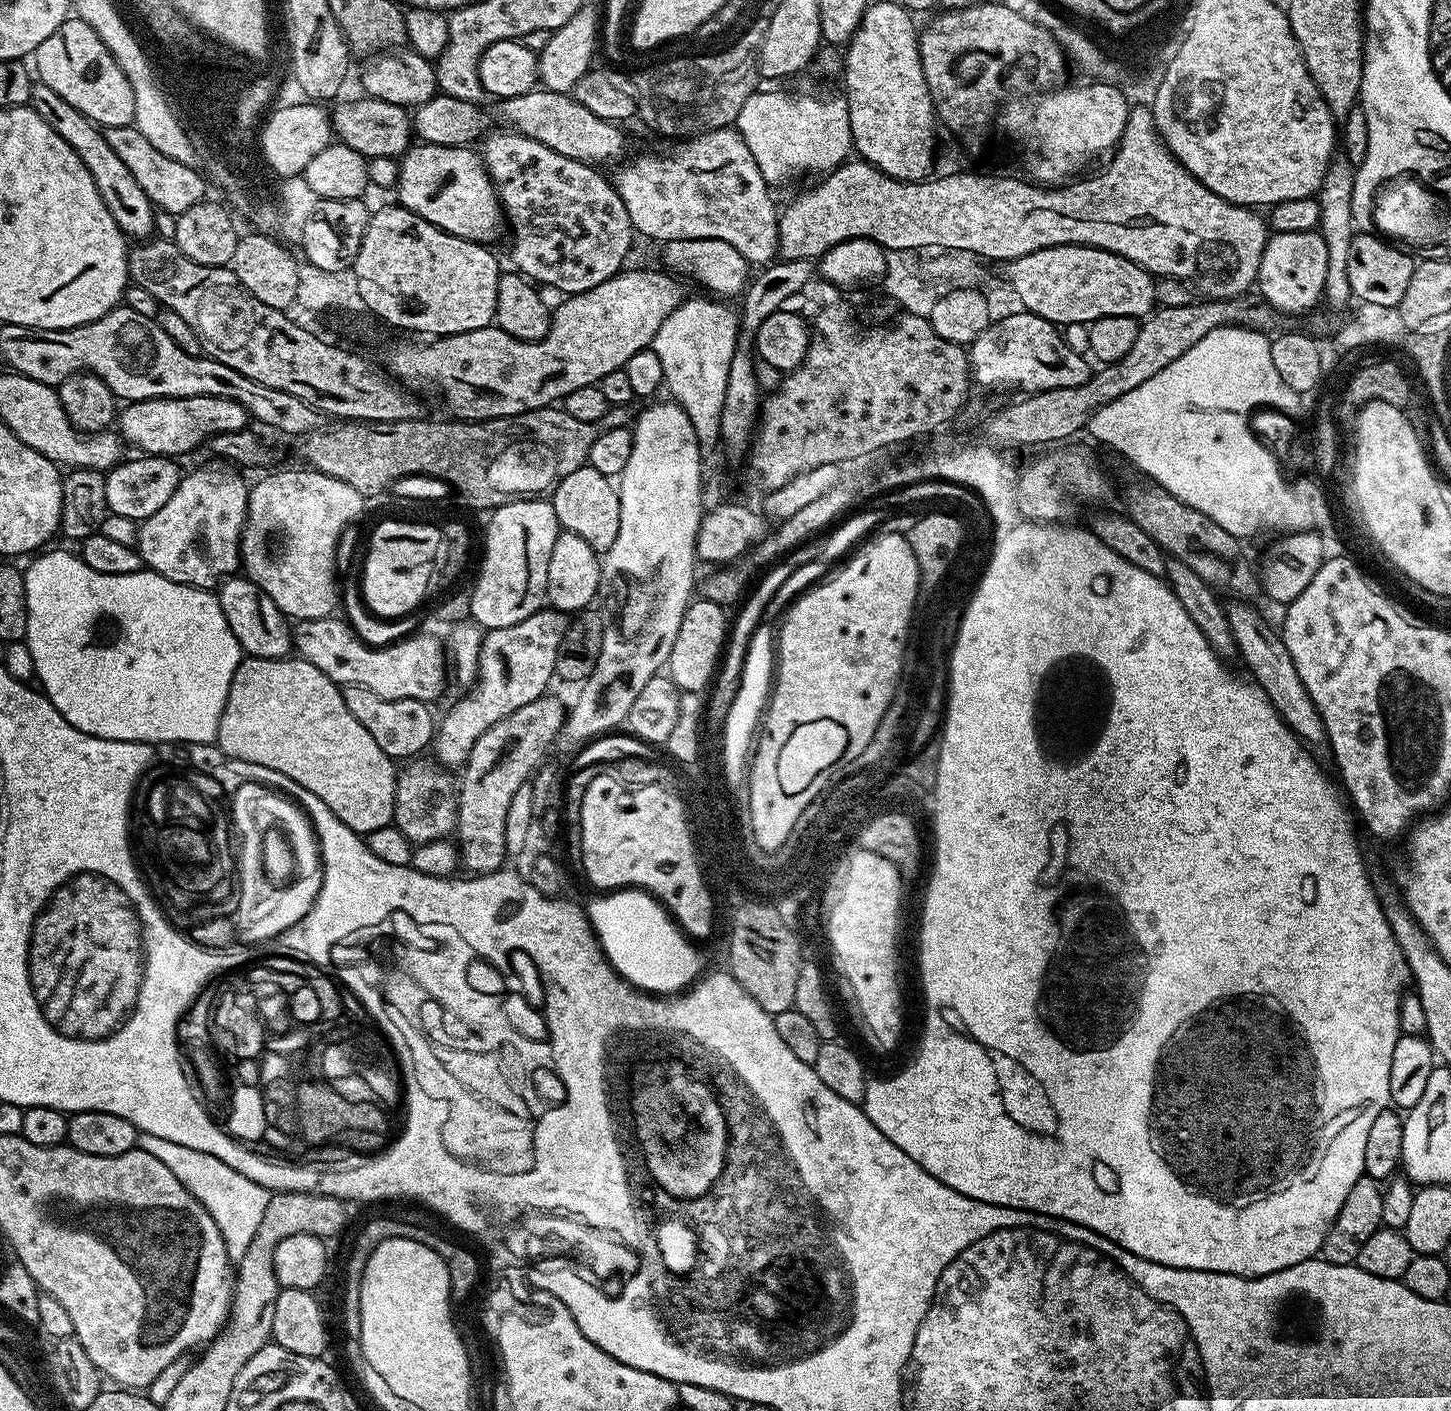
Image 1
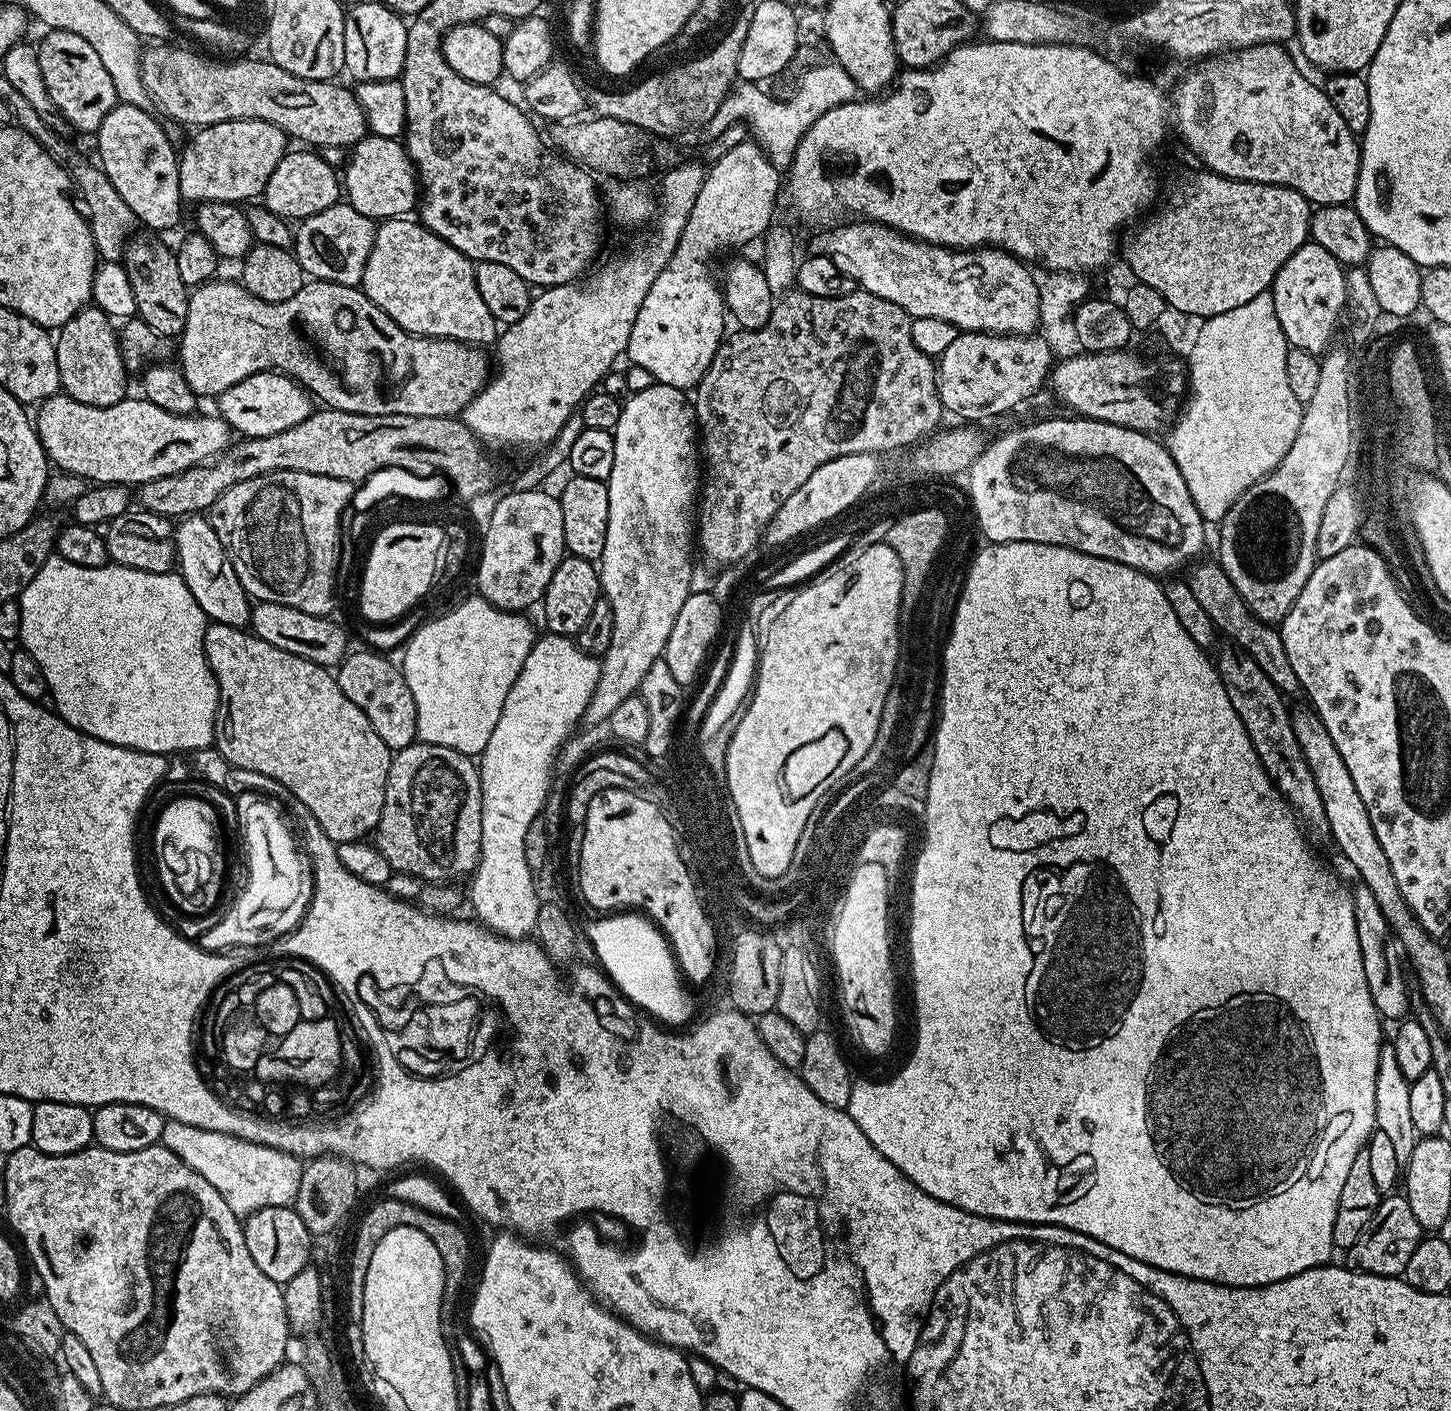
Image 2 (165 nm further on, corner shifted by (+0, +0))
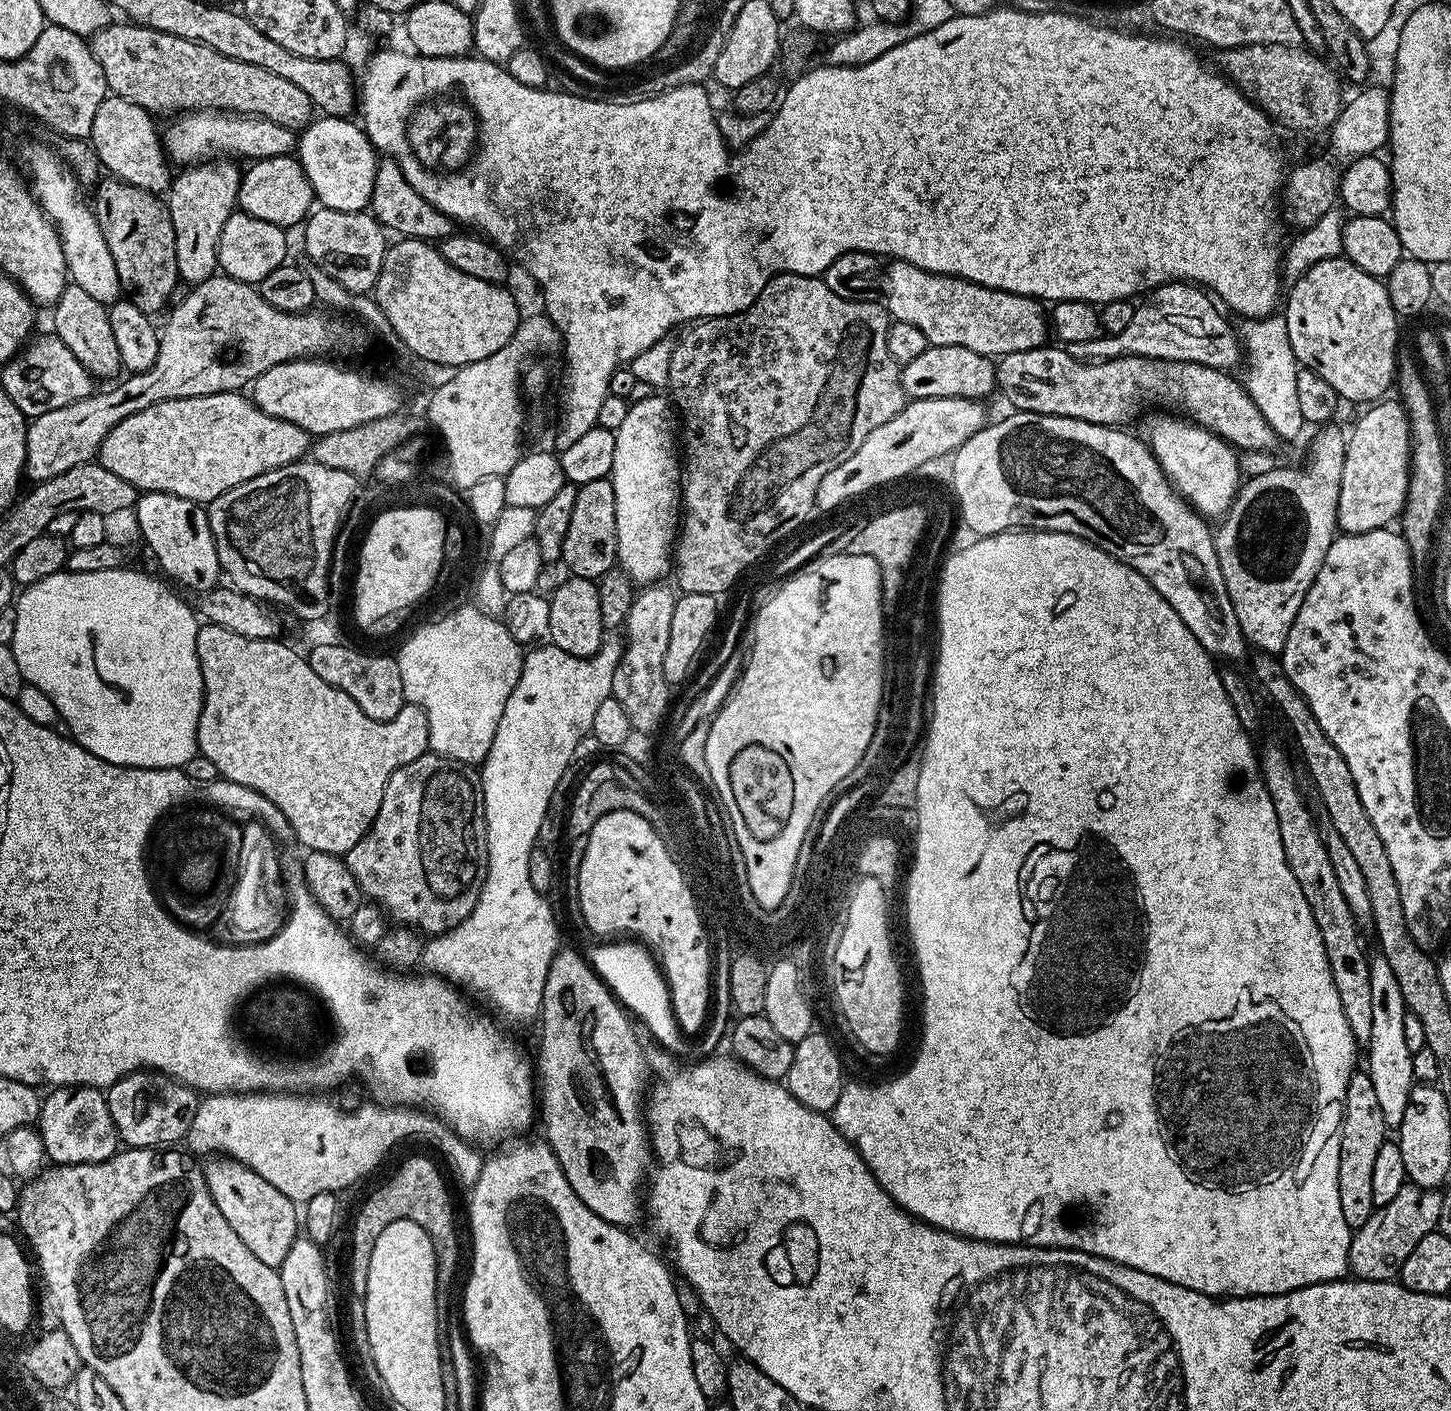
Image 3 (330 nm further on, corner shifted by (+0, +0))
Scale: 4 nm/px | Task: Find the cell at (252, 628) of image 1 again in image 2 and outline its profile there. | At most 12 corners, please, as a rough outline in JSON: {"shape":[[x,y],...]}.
{"shape":[[204,514],[175,525],[178,574],[211,623],[253,605]]}

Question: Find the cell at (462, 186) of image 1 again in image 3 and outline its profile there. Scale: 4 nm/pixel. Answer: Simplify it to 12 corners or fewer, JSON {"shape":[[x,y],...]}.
{"shape":[[316,118],[300,165],[325,208],[372,202],[378,152],[348,118]]}

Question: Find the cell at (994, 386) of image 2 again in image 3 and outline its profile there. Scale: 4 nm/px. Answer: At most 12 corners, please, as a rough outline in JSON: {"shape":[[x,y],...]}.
{"shape":[[931,345],[902,365],[908,400],[983,401],[997,391],[993,357]]}

